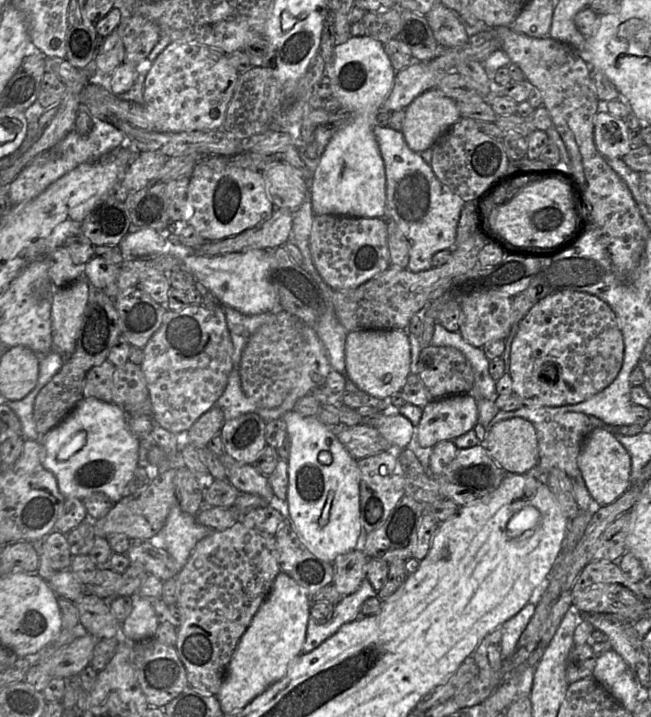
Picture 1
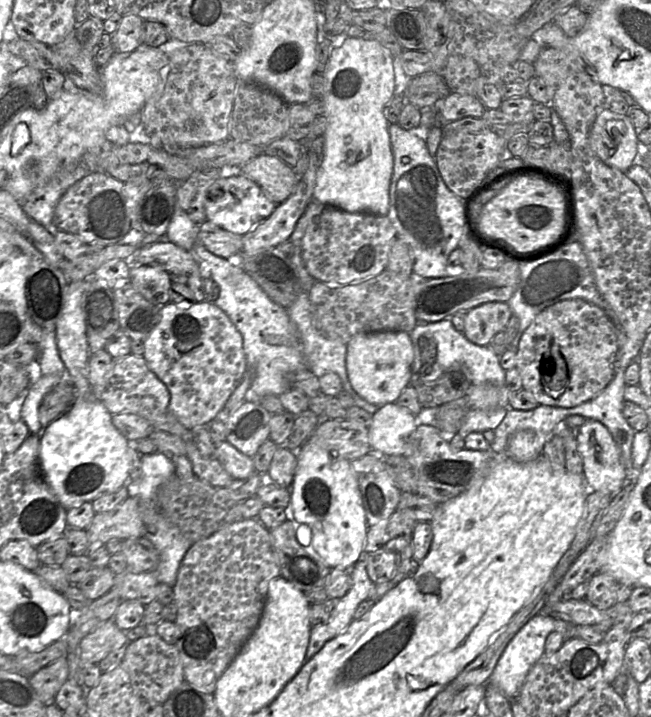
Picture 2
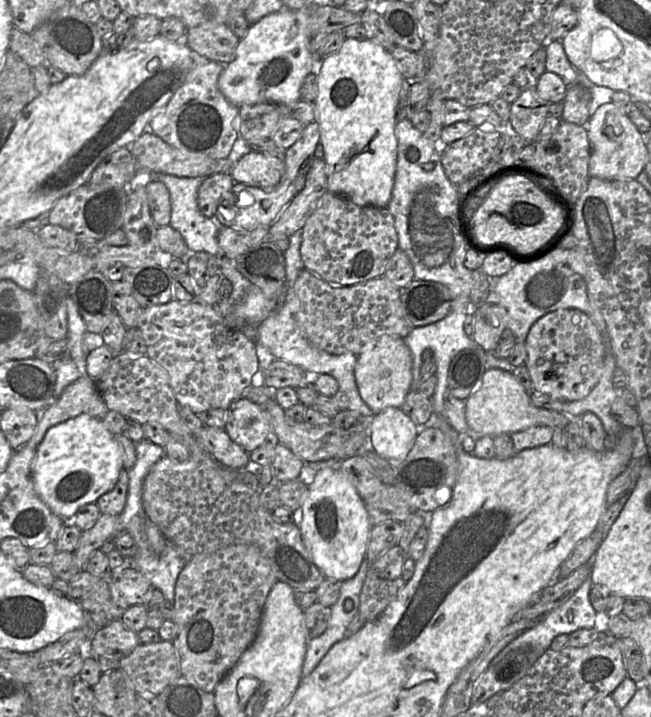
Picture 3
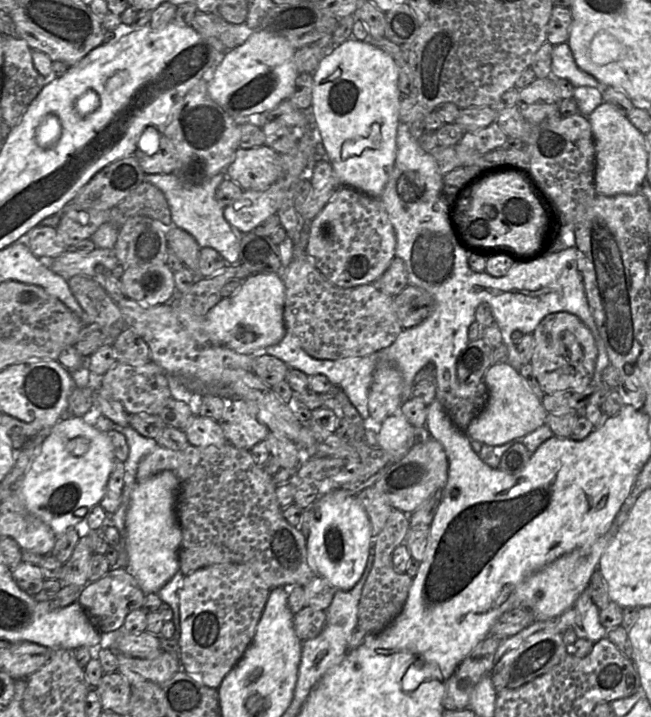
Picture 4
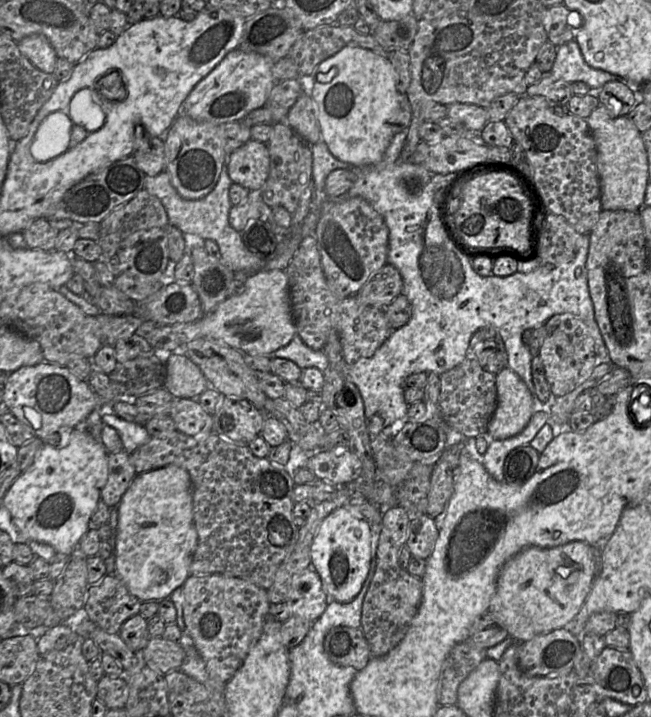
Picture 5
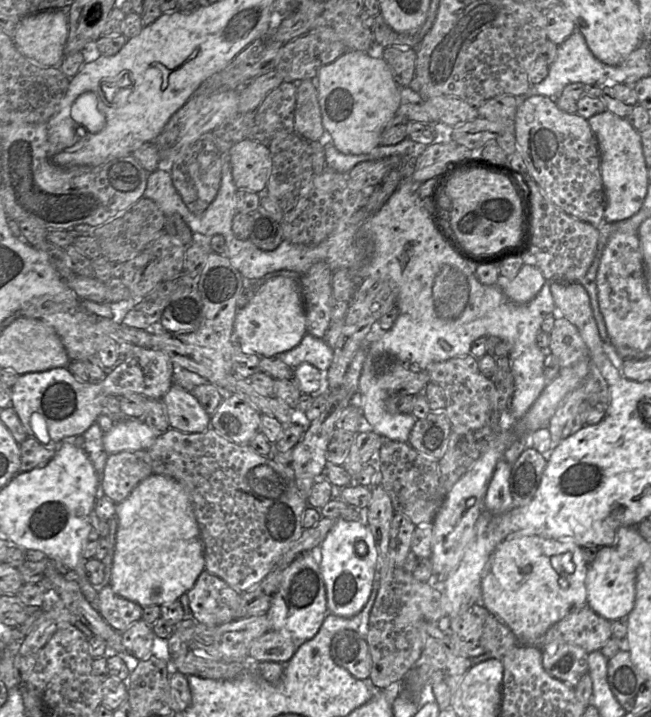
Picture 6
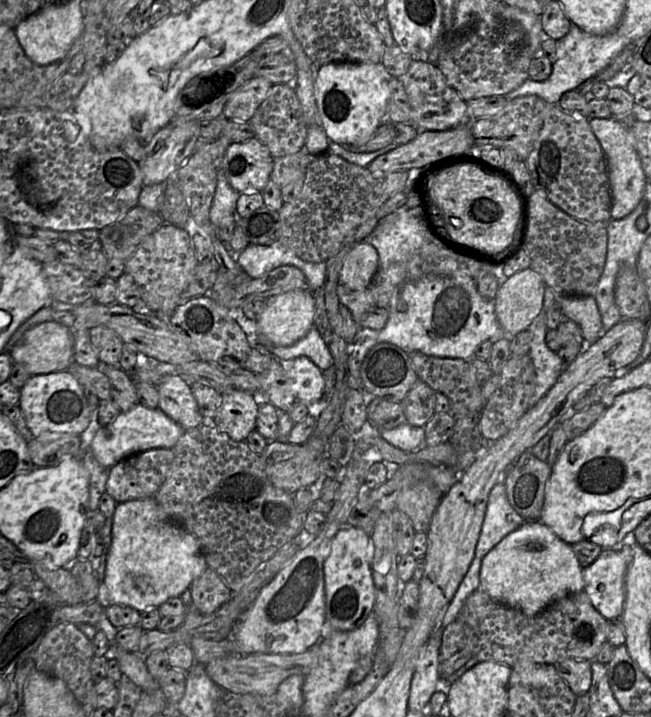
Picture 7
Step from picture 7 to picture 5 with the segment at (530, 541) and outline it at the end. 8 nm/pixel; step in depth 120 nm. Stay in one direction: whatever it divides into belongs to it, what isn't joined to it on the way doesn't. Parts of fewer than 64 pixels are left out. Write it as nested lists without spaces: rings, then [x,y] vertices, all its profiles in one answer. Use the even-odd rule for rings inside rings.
[[[609,538],[597,547],[572,541],[552,548],[528,547],[502,567],[489,612],[500,619],[515,642],[563,629],[580,611],[595,579],[595,550],[603,551]]]

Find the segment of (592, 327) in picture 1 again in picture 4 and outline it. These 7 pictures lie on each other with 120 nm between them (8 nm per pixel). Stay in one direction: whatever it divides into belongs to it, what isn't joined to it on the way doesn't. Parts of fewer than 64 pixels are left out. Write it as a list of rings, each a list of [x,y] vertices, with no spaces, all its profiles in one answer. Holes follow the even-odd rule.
[[[556,312],[545,316],[533,332],[533,373],[545,394],[583,391],[592,381],[598,350],[590,329],[574,314]]]

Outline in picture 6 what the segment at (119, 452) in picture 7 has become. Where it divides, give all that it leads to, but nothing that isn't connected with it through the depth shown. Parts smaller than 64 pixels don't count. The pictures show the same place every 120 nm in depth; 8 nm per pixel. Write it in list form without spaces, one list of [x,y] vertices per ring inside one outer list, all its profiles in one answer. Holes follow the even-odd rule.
[[[126,418],[116,422],[109,432],[103,434],[103,446],[108,455],[123,451],[147,451],[159,434],[161,433],[155,432],[142,419]]]

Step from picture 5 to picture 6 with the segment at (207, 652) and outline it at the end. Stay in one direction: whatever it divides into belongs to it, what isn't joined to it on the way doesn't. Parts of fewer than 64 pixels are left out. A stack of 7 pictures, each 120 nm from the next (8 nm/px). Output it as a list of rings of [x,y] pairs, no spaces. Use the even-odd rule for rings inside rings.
[[[204,570],[187,592],[192,616],[209,627],[240,619],[241,593]]]

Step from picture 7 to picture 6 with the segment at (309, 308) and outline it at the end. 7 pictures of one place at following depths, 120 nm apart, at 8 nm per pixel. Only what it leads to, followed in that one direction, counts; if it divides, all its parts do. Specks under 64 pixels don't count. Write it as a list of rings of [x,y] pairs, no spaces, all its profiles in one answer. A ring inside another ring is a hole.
[[[273,276],[260,284],[250,302],[237,310],[234,337],[244,351],[260,357],[276,356],[295,348],[307,334],[306,315],[298,279]]]

